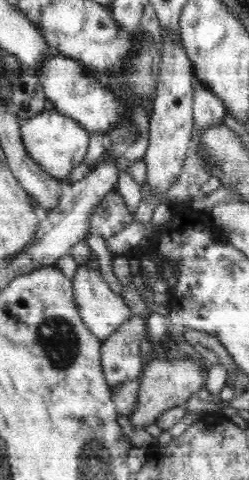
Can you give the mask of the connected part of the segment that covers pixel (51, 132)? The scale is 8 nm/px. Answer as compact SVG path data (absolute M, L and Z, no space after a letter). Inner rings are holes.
M55 110L42 112L36 117L22 121L20 132L28 156L57 181L65 180L77 165L83 163L89 147L90 132Z

